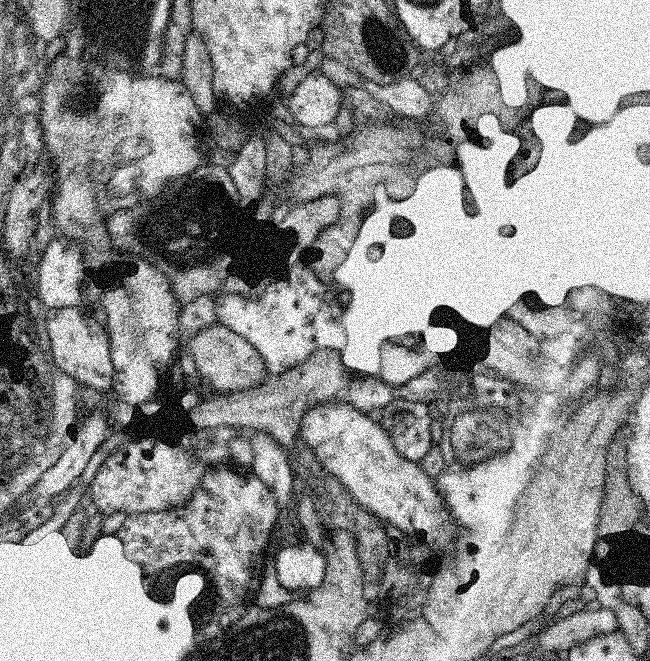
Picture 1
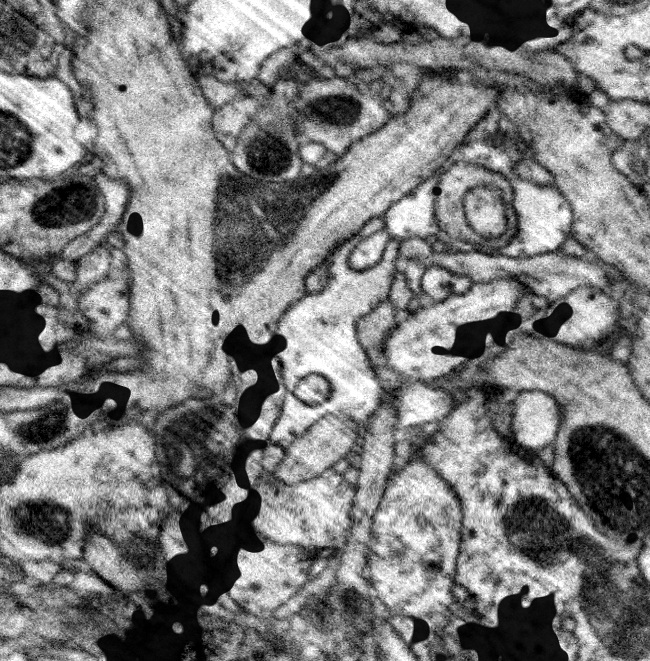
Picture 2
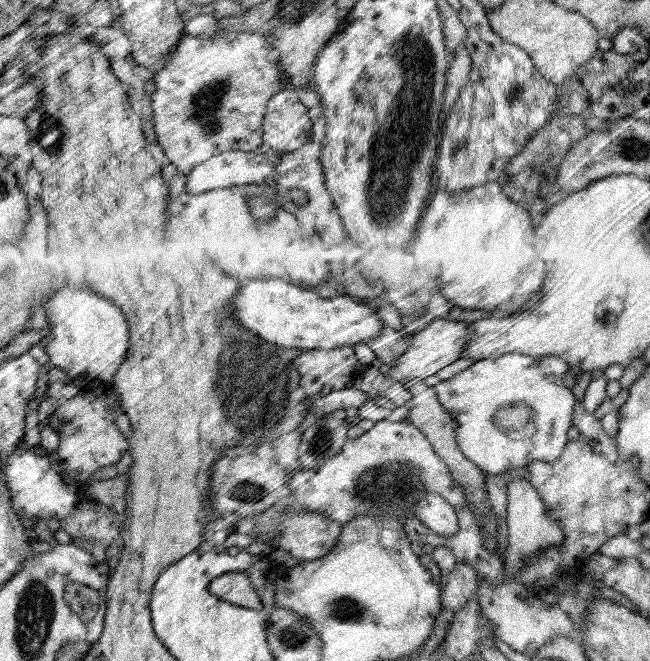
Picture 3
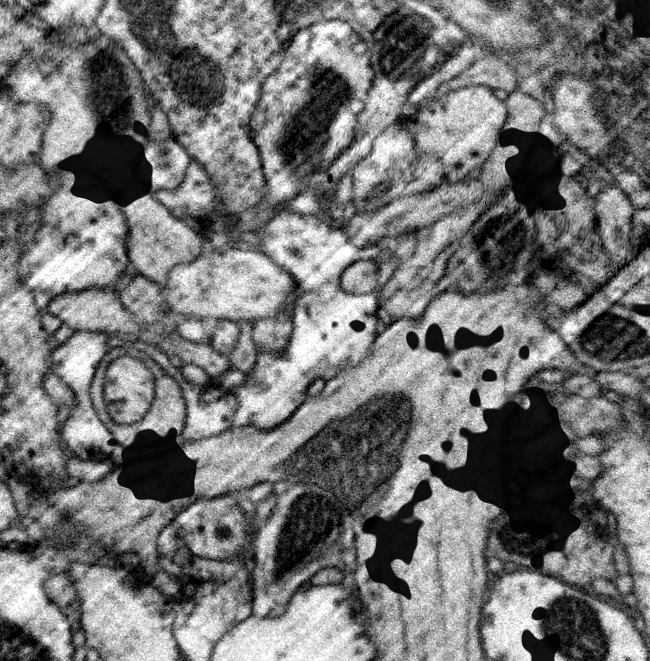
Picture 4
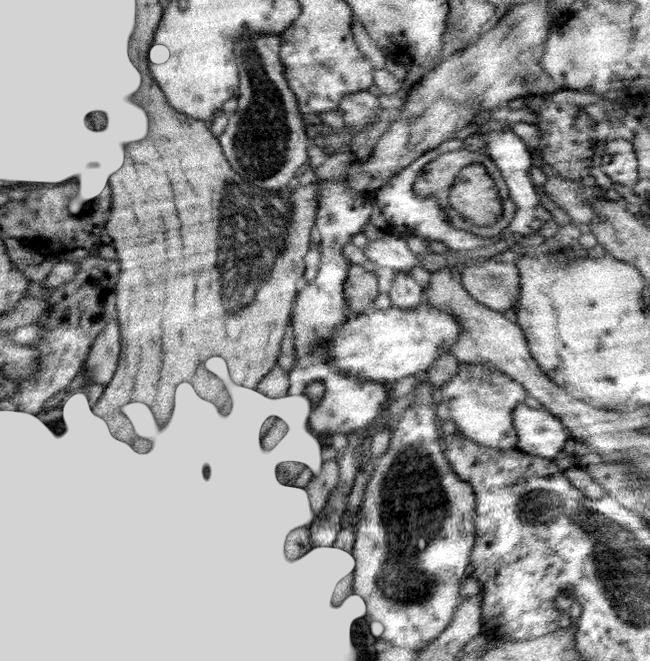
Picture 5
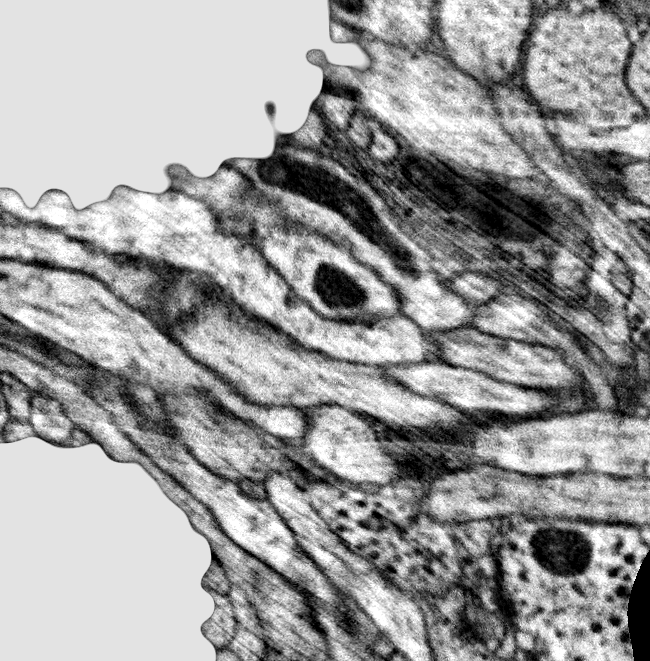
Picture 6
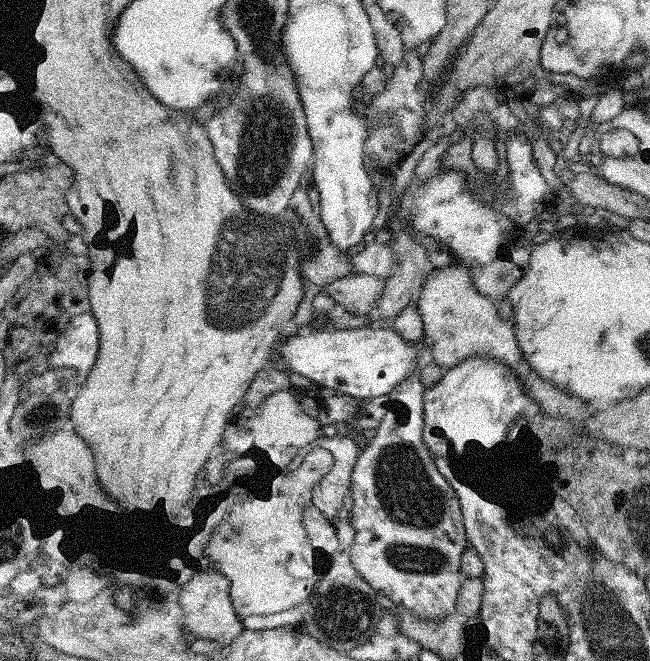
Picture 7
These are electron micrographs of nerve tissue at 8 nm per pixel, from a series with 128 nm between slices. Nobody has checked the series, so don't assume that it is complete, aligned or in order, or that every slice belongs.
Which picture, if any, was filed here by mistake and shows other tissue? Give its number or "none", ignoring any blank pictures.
6

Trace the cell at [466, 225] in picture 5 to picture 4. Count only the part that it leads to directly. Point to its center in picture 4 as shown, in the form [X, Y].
[166, 419]

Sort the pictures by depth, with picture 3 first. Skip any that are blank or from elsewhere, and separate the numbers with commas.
3, 7, 5, 4, 2, 1

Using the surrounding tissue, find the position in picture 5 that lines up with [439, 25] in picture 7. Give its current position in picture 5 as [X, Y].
[437, 45]

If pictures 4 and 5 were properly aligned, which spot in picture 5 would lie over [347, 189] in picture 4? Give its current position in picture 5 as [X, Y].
[353, 481]

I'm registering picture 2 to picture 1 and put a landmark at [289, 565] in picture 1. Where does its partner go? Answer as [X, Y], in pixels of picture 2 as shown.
[530, 423]

